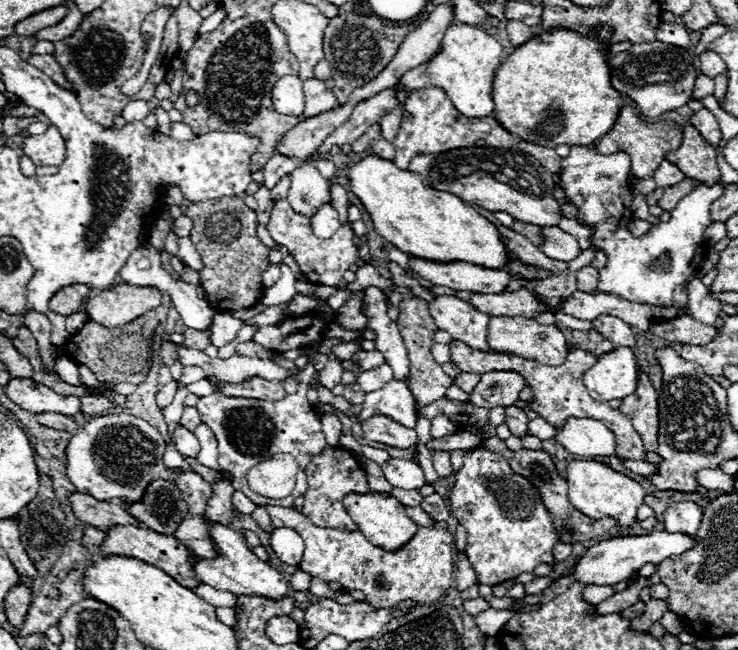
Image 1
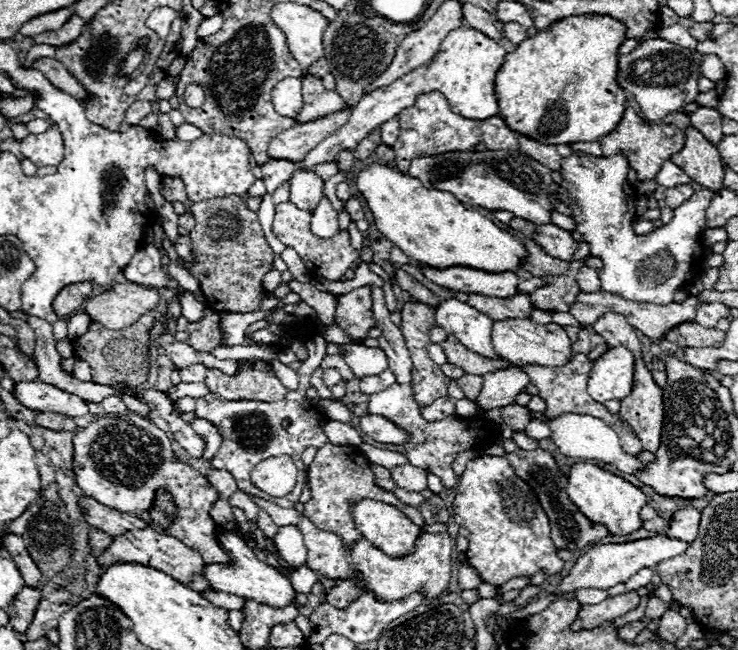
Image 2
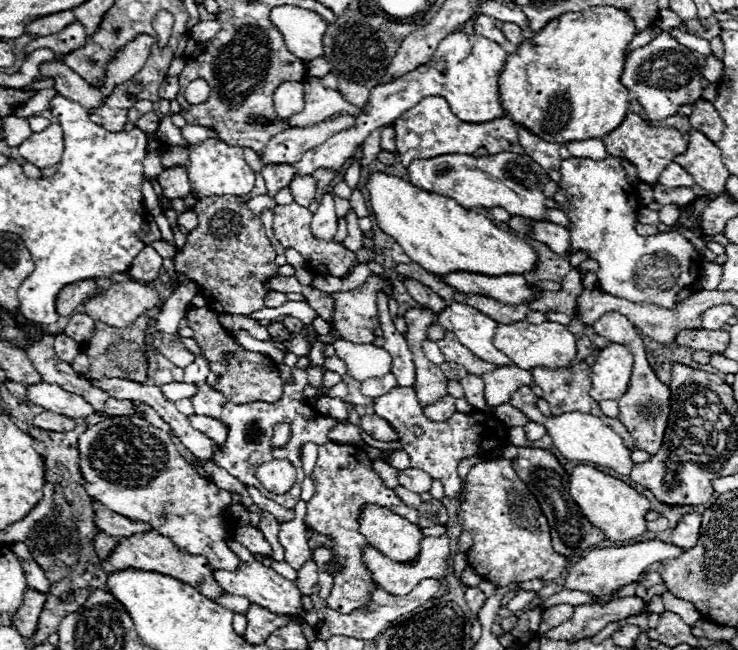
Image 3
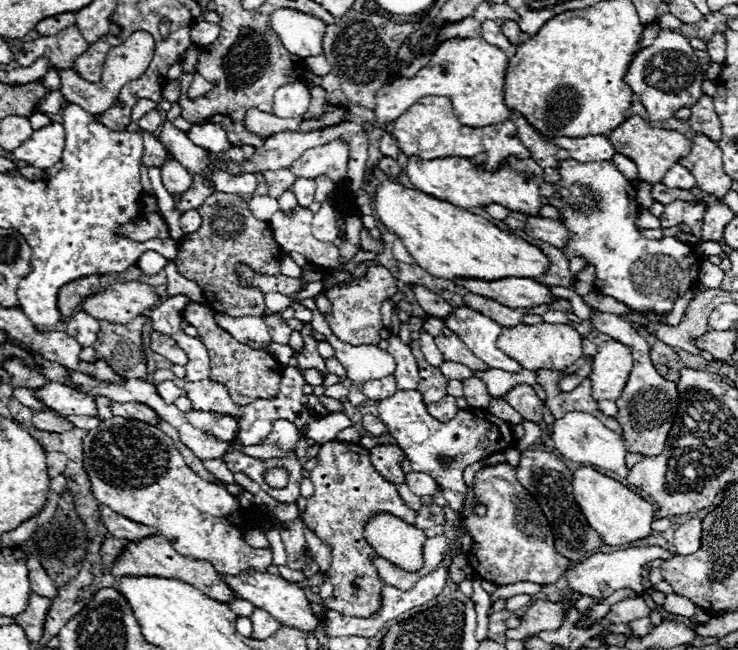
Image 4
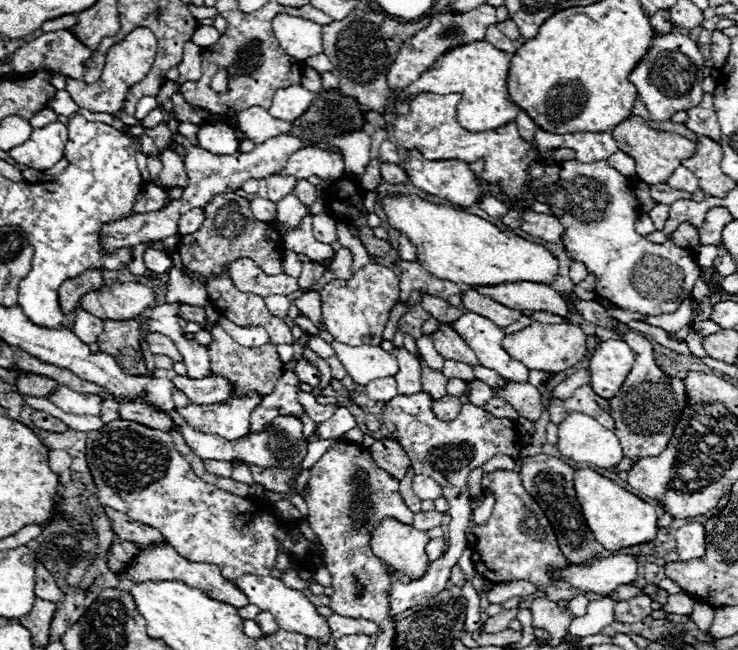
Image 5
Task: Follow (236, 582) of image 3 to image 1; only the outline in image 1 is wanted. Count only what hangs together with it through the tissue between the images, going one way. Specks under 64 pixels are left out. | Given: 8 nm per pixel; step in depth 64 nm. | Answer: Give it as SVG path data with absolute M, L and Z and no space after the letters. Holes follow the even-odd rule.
M210 524L210 538L218 550L218 558L214 560L198 560L196 564L196 576L208 584L214 586L218 590L224 592L232 592L232 594L246 594L246 596L266 596L270 600L282 600L284 596L288 596L288 580L270 564L258 560L250 546L246 544L246 540L236 534L234 530L230 530L228 526L222 524Z

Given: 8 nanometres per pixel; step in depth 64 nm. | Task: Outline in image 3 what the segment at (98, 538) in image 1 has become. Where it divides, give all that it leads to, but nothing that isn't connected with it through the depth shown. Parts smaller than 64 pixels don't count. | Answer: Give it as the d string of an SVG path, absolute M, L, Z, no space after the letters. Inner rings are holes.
M98 534L96 540L94 540L94 548L96 548L96 554L100 560L106 560L106 556L110 556L110 552L116 548L118 544L118 538L114 536L108 536L108 534Z

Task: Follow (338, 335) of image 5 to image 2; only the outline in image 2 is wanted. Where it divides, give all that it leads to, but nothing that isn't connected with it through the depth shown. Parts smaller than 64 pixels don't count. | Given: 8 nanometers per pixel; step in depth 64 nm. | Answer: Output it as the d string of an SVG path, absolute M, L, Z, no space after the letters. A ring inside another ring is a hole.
M362 286L338 296L334 324L354 342L364 342L368 338L368 330L376 326L372 312L372 286Z

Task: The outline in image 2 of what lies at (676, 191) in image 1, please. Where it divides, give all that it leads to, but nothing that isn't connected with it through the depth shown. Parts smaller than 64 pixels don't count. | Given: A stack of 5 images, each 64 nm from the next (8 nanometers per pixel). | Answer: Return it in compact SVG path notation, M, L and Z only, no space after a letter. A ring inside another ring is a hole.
M690 184L674 186L674 188L662 188L662 186L658 186L658 188L654 190L654 198L658 200L658 206L660 206L660 208L666 208L666 206L678 208L678 206L680 206L684 200L688 200L692 194L694 194L694 190L692 190Z

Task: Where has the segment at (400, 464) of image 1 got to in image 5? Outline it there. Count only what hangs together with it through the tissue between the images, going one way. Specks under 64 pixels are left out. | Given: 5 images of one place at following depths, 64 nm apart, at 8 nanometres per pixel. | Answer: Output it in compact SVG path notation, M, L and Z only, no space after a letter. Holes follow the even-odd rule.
M414 476L412 490L414 490L414 494L420 500L436 500L436 498L442 498L442 486L436 480L428 478L428 476Z

